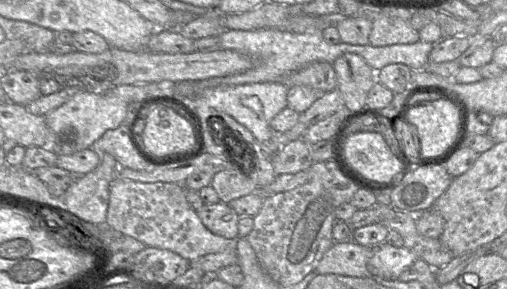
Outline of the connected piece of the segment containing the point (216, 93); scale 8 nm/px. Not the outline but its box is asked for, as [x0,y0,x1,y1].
[196,82,288,155]

